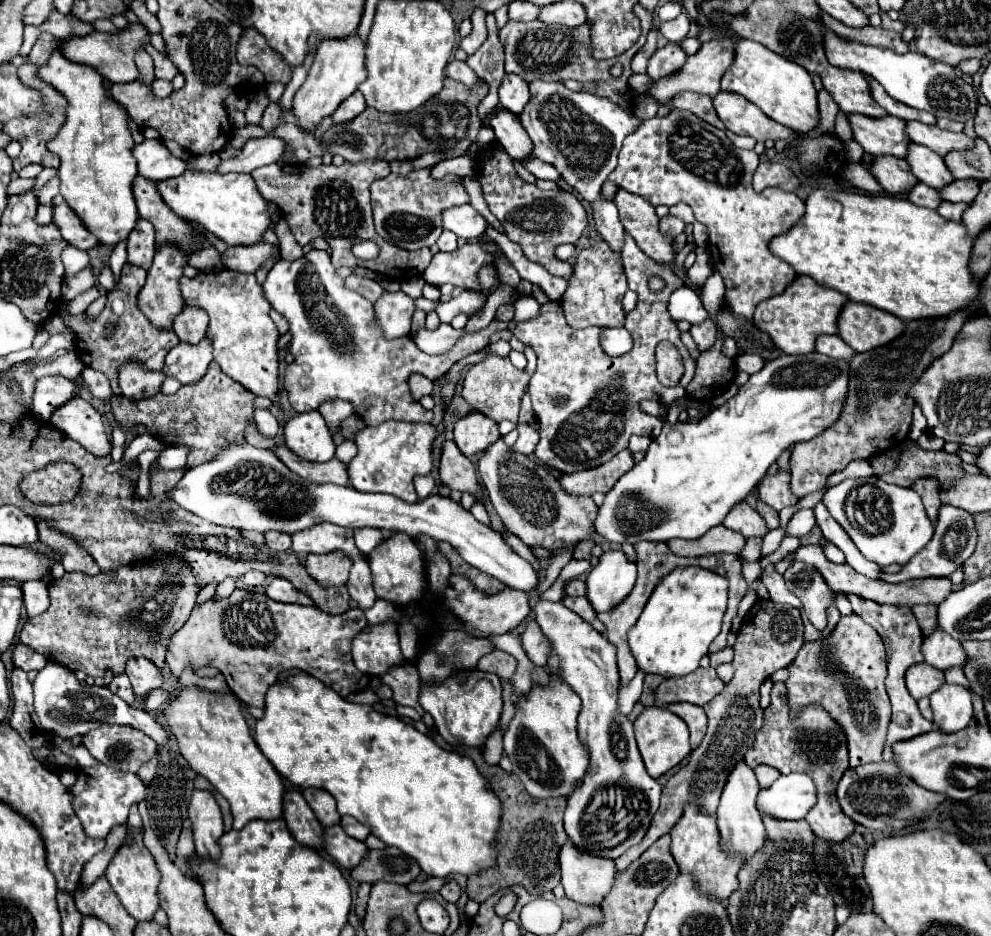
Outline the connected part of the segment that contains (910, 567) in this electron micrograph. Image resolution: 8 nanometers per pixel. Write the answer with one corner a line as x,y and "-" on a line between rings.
943,505
939,509
939,519
935,525
935,535
929,541
929,545
925,547
925,551
921,551
919,555
915,555
899,573
895,575
887,575
885,581
889,583
901,583
901,581
909,581
909,579
919,579
919,577
947,577
951,575
959,565
965,563
965,559
971,557
971,553
975,551
975,523
971,513
953,507
953,505

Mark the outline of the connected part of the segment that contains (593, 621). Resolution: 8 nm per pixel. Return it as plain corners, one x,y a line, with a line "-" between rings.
565,595
565,597
563,597
563,605
569,607
569,609
573,609
579,617
583,617
583,619
585,619
589,625
593,625
597,631
605,633
605,627
601,627
601,621
597,619
597,613
593,611
591,603
589,603
585,597
569,597
569,595

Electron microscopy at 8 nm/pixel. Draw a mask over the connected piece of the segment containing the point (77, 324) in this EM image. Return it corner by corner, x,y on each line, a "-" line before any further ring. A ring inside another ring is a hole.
123,265
123,273
121,273
121,285
115,287
109,295
107,295
107,305
101,311
101,315
93,321
93,323
85,323
83,317
69,317
63,315
63,321
77,333
77,353
79,359
105,373
113,393
119,393
119,385
117,385
117,367
125,361
141,361
143,365
147,365
153,371
161,371
163,369
163,361
165,355
179,343
177,335
173,331
161,331
155,329
147,323
147,319
141,315
141,311
137,311
137,293
141,291
141,287
145,285
145,277
147,271
135,265
-
107,327
113,327
111,333
107,333

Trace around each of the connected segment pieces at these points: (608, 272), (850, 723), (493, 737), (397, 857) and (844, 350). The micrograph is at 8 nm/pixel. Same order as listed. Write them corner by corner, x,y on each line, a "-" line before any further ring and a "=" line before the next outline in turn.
601,241
583,249
575,261
575,273
569,281
567,291
561,297
561,307
565,311
565,319
573,329
585,329
589,325
603,325
603,327
623,327
625,311
621,299
627,291
627,281
623,273
623,265
617,255
611,255
611,247
=
857,613
843,615
831,635
821,637
817,641
807,641
803,643
799,655
795,661
787,667
789,679
785,681
787,685
787,699
789,699
789,709
791,715
797,715
797,711
817,703
821,705
837,723
841,723
841,729
845,731
847,737
847,749
849,749
849,763
851,767
881,761
883,745
885,745
885,735
887,727
891,721
891,703
885,691
885,677
887,677
887,663
885,663
885,645
881,635
869,627
=
497,725
497,729
487,737
483,757
491,765
497,765
499,759
501,759
501,755
503,755
503,737
501,737
501,725
=
387,847
381,851
369,851
363,861
351,869
351,877
359,883
375,883
375,881
391,881
409,885
421,873
415,859
401,853
397,847
=
821,335
821,337
817,337
815,351
823,353
823,355
831,355
833,359
849,359
853,355
853,349
839,335

